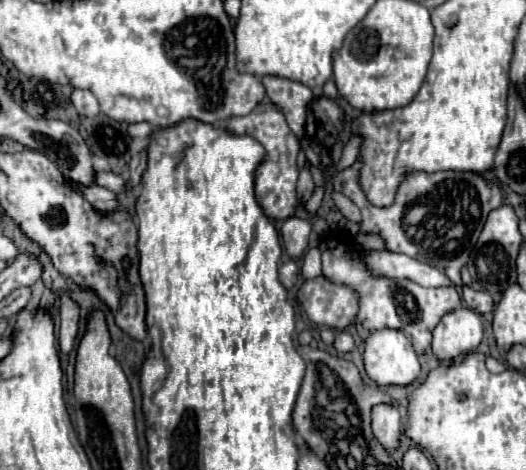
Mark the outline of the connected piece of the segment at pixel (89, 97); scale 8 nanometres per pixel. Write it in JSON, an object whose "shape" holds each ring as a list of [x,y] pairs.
{"shape":[[[79,88],[73,90],[71,102],[73,102],[75,110],[79,112],[79,116],[95,118],[99,114],[99,102],[97,102],[97,98],[89,90],[79,90]]]}

